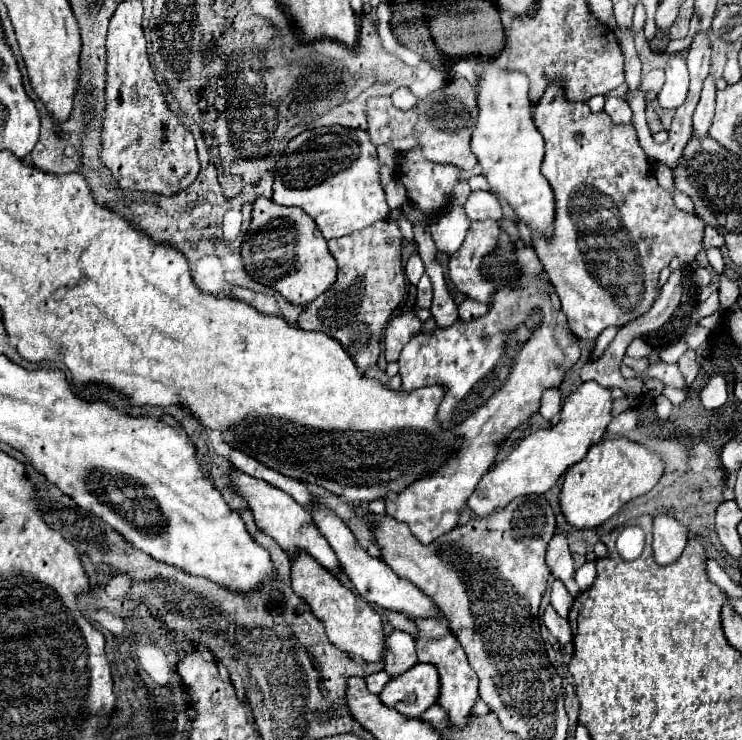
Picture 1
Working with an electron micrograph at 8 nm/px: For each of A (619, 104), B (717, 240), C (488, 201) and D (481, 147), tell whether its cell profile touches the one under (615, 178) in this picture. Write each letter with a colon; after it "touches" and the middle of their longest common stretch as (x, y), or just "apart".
A: touches (616, 122)
B: touches (703, 236)
C: apart
D: touches (548, 183)

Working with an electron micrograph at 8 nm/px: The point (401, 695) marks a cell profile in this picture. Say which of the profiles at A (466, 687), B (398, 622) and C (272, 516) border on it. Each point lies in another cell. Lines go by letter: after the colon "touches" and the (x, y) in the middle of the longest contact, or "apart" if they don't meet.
A: touches (438, 675)
B: apart
C: apart

